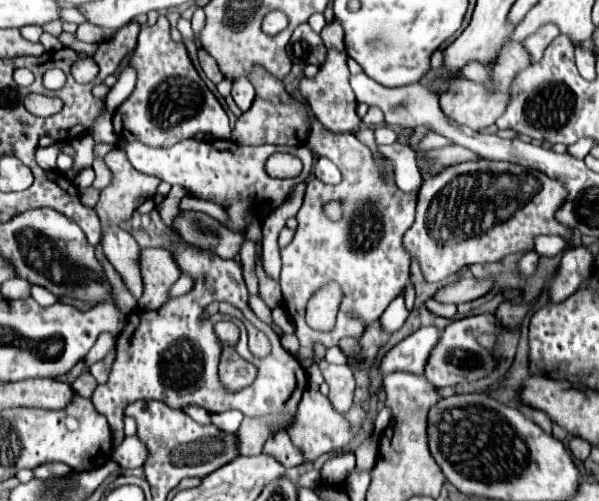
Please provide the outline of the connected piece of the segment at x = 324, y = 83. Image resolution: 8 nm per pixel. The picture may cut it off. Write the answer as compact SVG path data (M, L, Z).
M334 21L334 23L326 25L320 35L322 35L326 47L328 47L328 57L326 57L324 65L320 67L320 71L316 73L316 77L312 77L312 79L304 77L300 81L300 91L302 91L308 107L316 115L316 119L326 129L330 129L332 133L356 131L356 127L360 125L360 119L356 115L356 97L354 97L354 91L352 91L352 87L348 83L350 71L348 71L348 65L346 65L348 55L346 55L344 45L342 45L342 27Z

